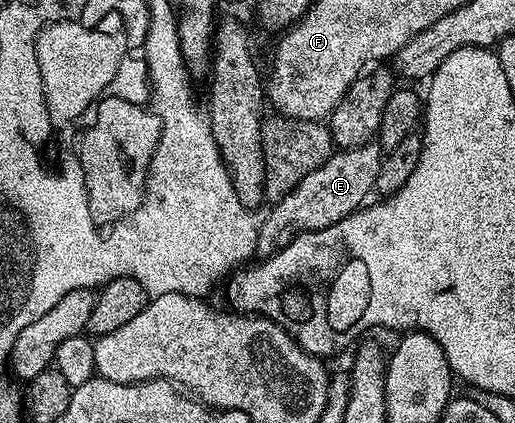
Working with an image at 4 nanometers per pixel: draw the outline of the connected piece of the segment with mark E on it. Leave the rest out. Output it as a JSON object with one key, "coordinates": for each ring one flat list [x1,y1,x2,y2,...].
{"coordinates":[[374,142,364,145,362,148,343,148,335,151,318,169,312,171,303,181,300,181,286,197,282,197,279,201,269,205,270,213,264,218,261,217,258,226,257,255,262,258,271,256,278,249,288,246,288,242,292,242,300,234,324,230,328,226,348,218,348,214,358,211,371,199,369,196,372,196,374,192,376,174,380,174,383,155,381,147]]}

